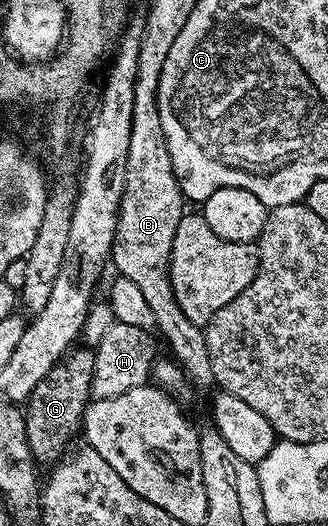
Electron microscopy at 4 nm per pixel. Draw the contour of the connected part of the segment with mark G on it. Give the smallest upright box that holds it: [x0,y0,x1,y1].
[24,347,95,462]

